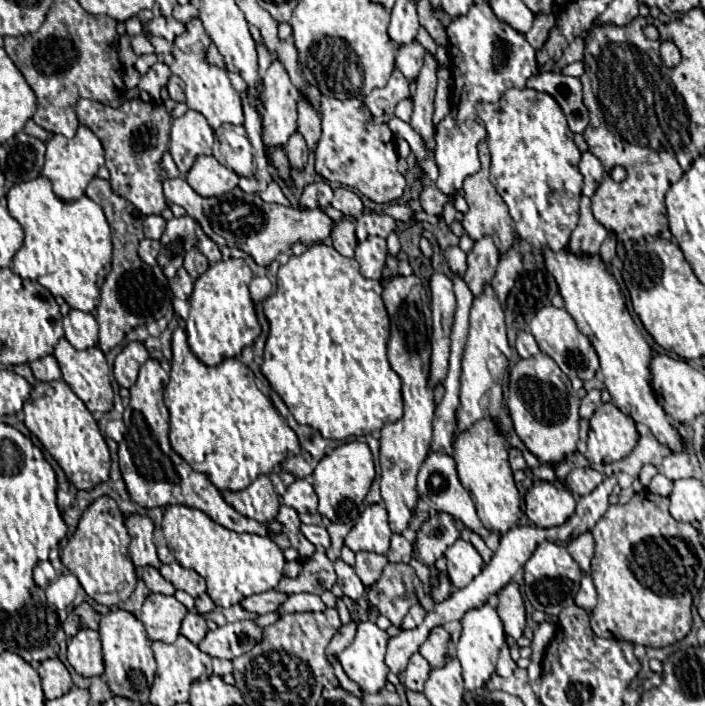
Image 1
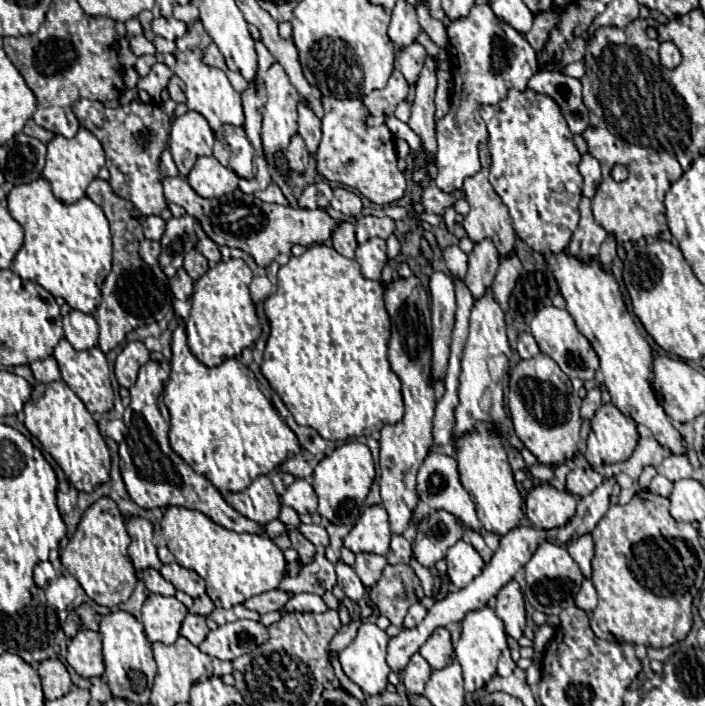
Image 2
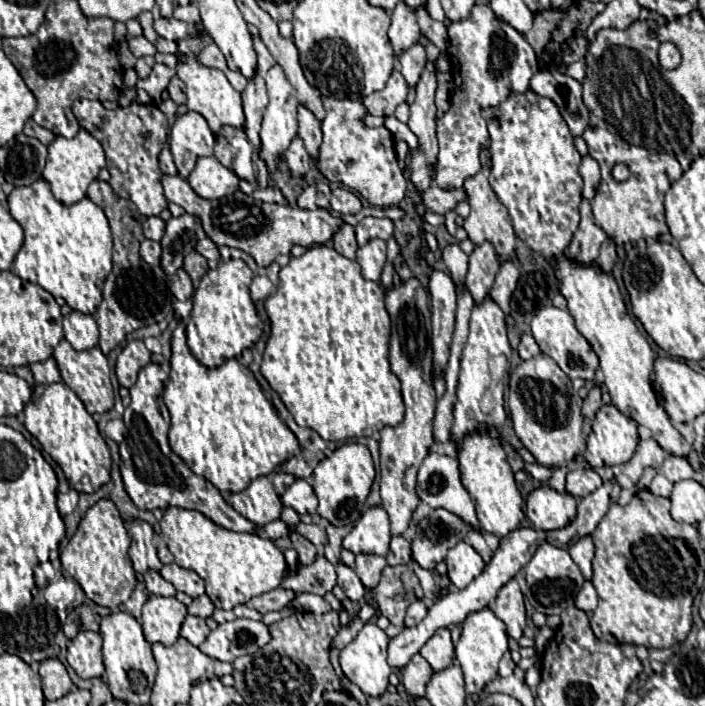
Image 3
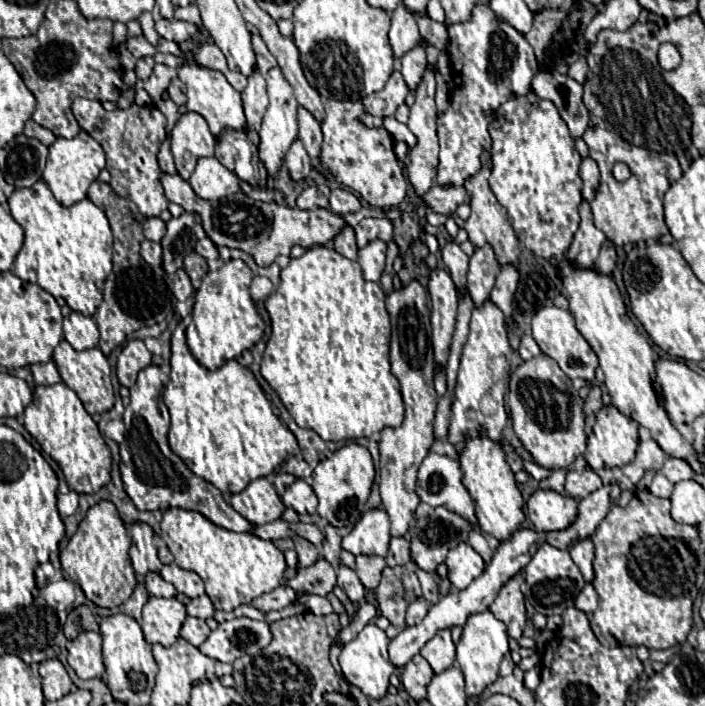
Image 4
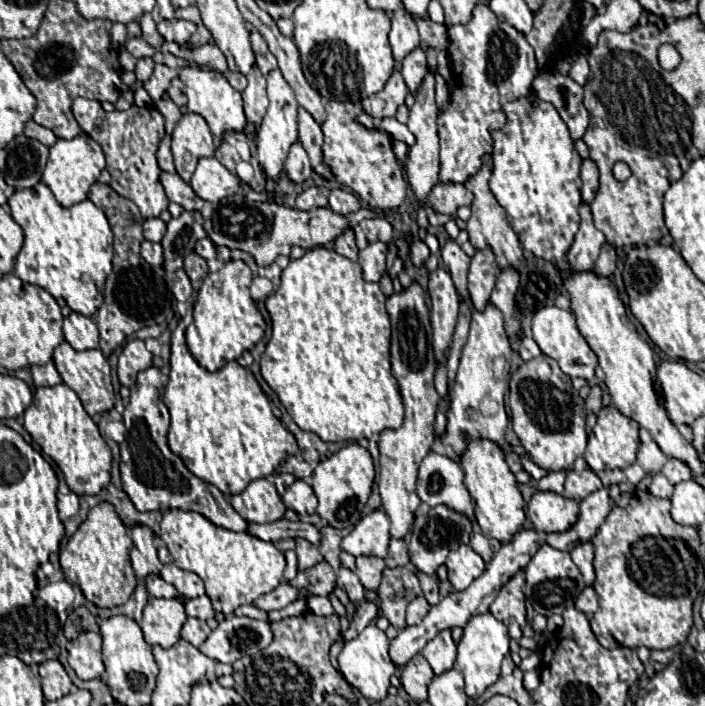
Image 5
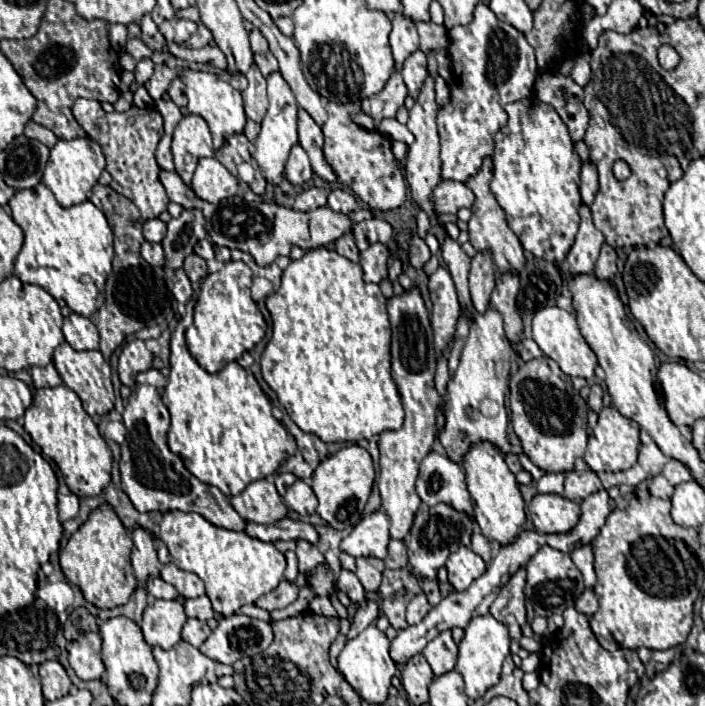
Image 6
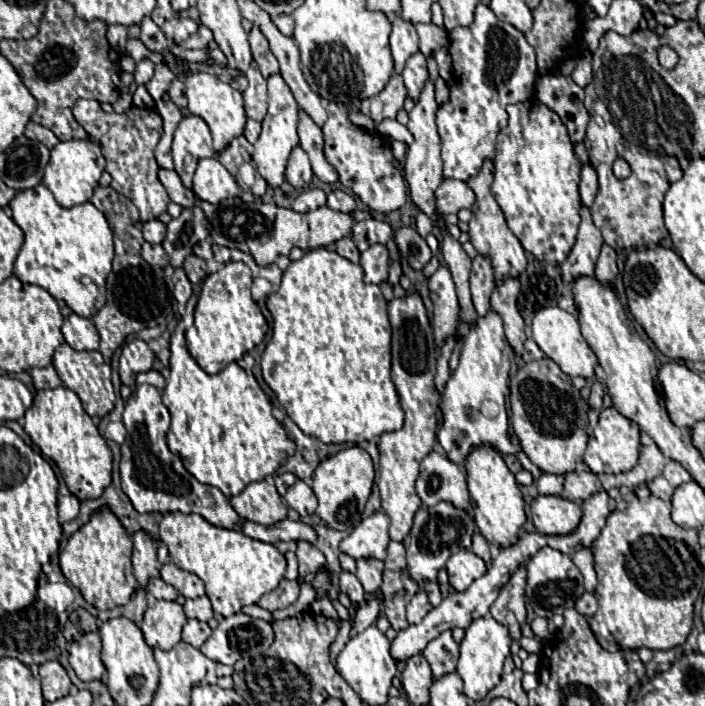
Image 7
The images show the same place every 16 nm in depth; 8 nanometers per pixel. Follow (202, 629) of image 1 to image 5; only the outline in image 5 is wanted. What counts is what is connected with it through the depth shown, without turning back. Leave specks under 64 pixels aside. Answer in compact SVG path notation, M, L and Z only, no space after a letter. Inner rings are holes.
M188 618L186 622L184 622L184 626L182 626L182 638L186 640L186 642L190 642L192 646L200 646L206 638L208 638L208 634L210 634L212 630L208 628L208 624L204 622L204 620L198 620L198 618Z

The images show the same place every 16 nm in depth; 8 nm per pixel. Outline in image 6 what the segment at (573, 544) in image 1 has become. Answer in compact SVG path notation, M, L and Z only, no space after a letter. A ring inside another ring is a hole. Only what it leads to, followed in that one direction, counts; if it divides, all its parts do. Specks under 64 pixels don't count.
M592 544L576 546L576 548L572 550L570 556L572 556L574 564L578 566L578 570L582 572L582 576L584 576L584 584L586 584L588 588L594 588L594 584L596 584L596 574L594 574L594 566L592 566L592 562L594 562Z

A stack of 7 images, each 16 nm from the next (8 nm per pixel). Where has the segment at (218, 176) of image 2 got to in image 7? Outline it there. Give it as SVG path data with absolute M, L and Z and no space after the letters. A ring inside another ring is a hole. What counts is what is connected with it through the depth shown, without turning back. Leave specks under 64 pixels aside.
M202 158L198 162L192 190L200 200L210 204L218 204L224 198L234 198L240 194L236 178L216 158Z

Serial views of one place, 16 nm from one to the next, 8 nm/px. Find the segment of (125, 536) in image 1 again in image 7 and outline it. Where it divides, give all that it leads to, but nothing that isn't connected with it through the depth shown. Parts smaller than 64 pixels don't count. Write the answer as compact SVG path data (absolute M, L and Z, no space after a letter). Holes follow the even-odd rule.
M100 508L76 534L72 534L72 538L60 554L60 568L66 580L82 592L86 602L94 604L98 610L108 610L126 604L132 592L138 588L130 556L130 534L124 530L124 526L110 508Z

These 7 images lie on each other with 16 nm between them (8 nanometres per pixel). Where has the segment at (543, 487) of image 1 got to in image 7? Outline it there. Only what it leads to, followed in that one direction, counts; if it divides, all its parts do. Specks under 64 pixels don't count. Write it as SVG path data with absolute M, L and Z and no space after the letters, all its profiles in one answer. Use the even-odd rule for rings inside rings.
M536 496L530 504L530 516L536 532L564 534L580 522L580 504L562 496Z

